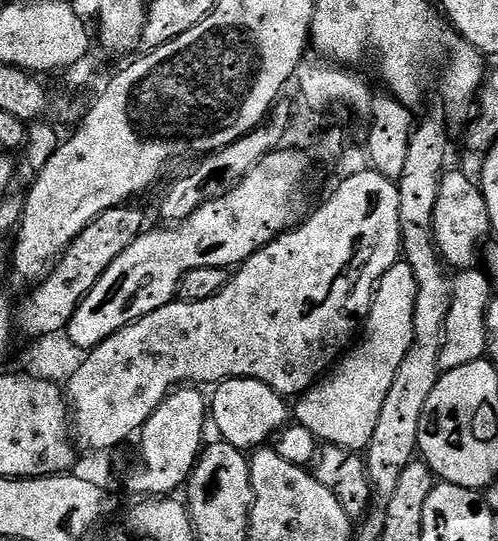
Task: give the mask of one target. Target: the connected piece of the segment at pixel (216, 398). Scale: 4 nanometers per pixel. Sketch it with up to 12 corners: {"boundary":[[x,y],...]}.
{"boundary":[[257,379],[210,395],[219,438],[245,453],[290,419],[285,396]]}

